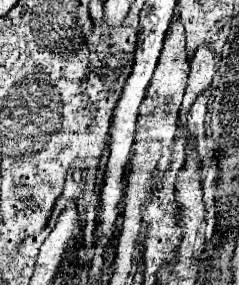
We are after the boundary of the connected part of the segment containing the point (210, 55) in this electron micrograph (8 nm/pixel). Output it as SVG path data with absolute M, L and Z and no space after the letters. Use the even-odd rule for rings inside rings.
M202 44L202 46L196 48L196 52L192 56L192 62L190 62L192 70L190 70L186 94L184 94L184 100L182 100L182 106L180 106L180 122L186 120L186 114L188 114L190 106L194 104L196 96L210 86L212 76L216 72L214 58L216 58L216 52L210 44Z

